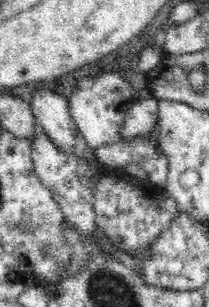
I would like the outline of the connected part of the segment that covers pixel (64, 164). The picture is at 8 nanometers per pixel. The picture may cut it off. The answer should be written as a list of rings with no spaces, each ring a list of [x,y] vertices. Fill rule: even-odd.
[[[37,130],[33,138],[32,159],[34,169],[41,185],[49,191],[51,198],[59,205],[64,216],[64,224],[76,232],[78,238],[91,238],[97,233],[93,199],[91,197],[91,184],[93,176],[101,175],[98,168],[90,166],[86,160],[77,160],[74,156],[63,154],[51,141]]]

